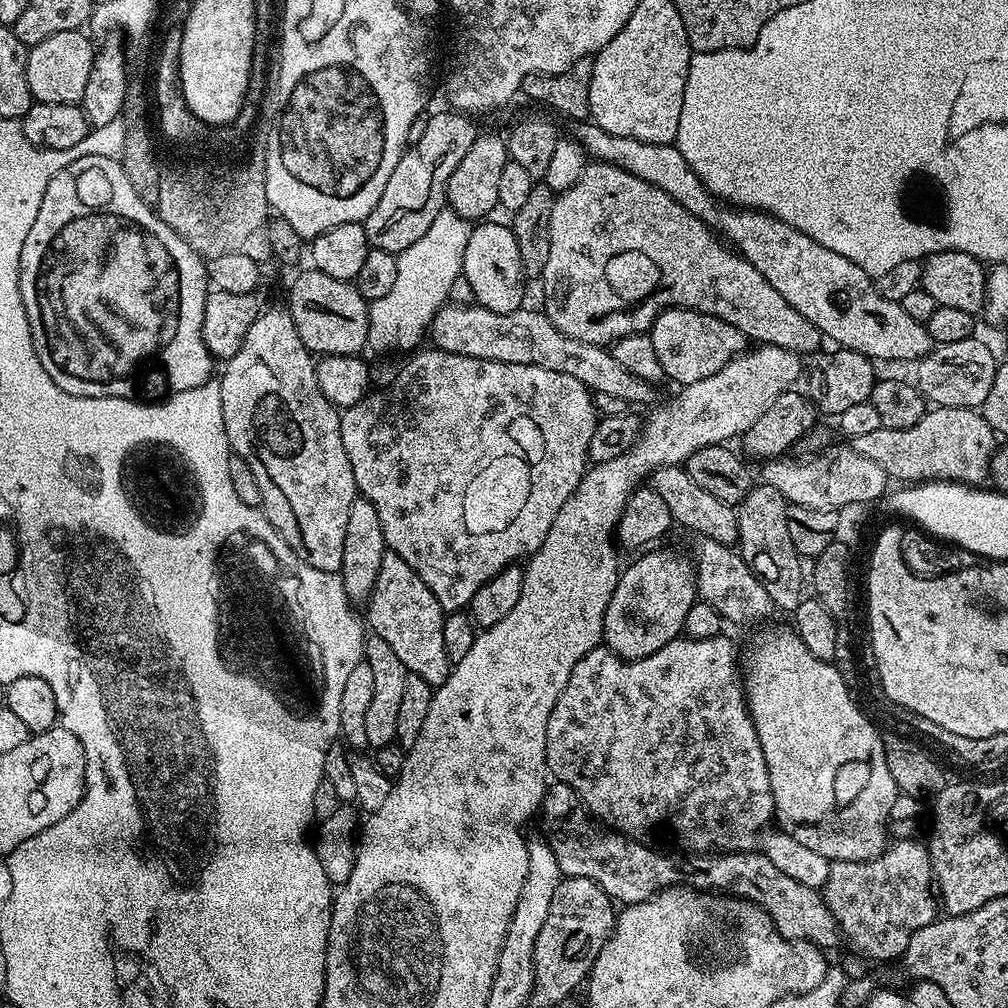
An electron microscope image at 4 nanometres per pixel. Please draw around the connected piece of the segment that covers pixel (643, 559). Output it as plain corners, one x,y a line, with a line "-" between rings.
656,550
637,555
640,557
629,568
625,567
621,571
620,581
614,586
614,594
610,598
610,606
606,606
603,643
623,660
646,658
662,650
662,646
666,646
671,640
677,639
683,633
690,606
694,606
698,599
693,561
689,557
687,560
680,552
652,551

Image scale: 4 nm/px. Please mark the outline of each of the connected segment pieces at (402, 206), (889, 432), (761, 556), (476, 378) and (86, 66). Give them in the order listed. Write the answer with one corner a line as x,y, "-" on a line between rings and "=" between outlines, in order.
459,110
447,111
427,117
422,138
404,149
403,158
398,166
394,166
382,190
382,198
378,198
378,206
363,217
362,223
371,247
399,254
406,250
406,246
414,246
414,242
418,242
426,230
430,230
430,222
445,211
450,174
458,170
458,162
466,158
466,150
474,146
478,135
471,115
=
936,406
925,411
924,417
918,422
914,422
914,426
910,426
906,430
880,427
878,430
873,430
871,434
862,434
862,438
851,438
850,443
854,450
858,450
858,454
866,454
866,458
874,458
874,462
883,466
893,481
935,482
946,480
976,486
981,483
980,479
983,476
989,475
992,457
998,447
998,434
990,426
990,422
986,422
983,411
974,408
=
763,482
753,486
746,494
746,498
738,505
738,530
740,531
738,551
758,578
758,582
766,586
766,594
770,594
773,605
779,611
781,608
782,611
792,614
795,613
796,607
806,599
806,572
805,569
804,572
800,569
802,557
798,554
798,550
794,550
794,541
790,539
790,530
786,527
788,506
788,501
782,494
778,494
778,490
774,490
774,486
=
435,346
426,348
408,358
413,360
405,362
404,369
393,378
392,385
385,392
369,391
357,404
343,409
340,412
340,429
342,446
346,446
346,458
350,458
350,470
354,470
357,493
374,502
374,510
378,510
378,522
382,522
387,551
398,554
398,558
405,560
414,574
418,574
418,578
430,586
434,598
438,598
445,613
451,614
467,609
477,590
487,580
494,578
494,574
533,556
538,546
546,542
546,534
550,526
554,526
558,510
566,506
566,498
574,494
578,482
584,477
589,463
590,438
594,438
598,423
598,411
593,393
582,386
578,378
570,378
570,374
558,374
558,370
542,370
542,366
533,364
507,364
450,354
=
63,31
33,45
28,52
27,82
32,97
38,102
51,104
75,104
83,98
90,70
93,69
95,45
83,31

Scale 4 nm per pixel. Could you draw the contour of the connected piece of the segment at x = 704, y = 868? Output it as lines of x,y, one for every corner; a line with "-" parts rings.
760,850
750,852
709,852
695,857
696,868
688,868
684,876
689,885
701,890
723,890
725,893
734,896
743,896
746,900
753,900
754,903
766,909
774,926
786,937
787,940
808,940
811,944
817,944
820,948
831,950
836,943
841,943
840,928
836,925
834,914
824,905
824,897
817,889
802,885
795,878
782,874
771,860
764,856

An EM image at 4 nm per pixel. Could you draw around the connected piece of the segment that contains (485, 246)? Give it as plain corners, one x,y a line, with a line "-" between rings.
480,222
473,227
470,242
466,242
462,274
466,282
470,282
470,290
474,290
475,303
479,307
498,314
510,314
521,308
522,281
525,279
522,262
518,258
518,242
507,223
488,223

